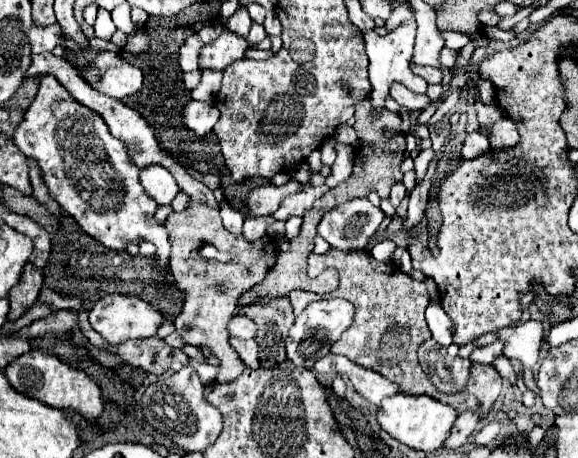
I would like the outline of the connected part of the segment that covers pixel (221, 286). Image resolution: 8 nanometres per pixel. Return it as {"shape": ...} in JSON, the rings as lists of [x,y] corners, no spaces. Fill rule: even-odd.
{"shape":[[[190,200],[185,212],[172,211],[165,221],[165,228],[171,242],[171,274],[177,290],[183,294],[185,304],[179,316],[175,318],[175,328],[183,336],[183,340],[197,348],[209,348],[221,360],[221,372],[217,374],[217,382],[229,382],[241,376],[243,364],[239,354],[229,344],[227,322],[233,314],[239,312],[237,298],[241,292],[247,292],[255,284],[259,284],[267,272],[277,262],[277,246],[273,242],[247,242],[243,234],[231,234],[223,222],[220,211],[206,204]],[[205,244],[213,244],[219,250],[233,250],[235,258],[231,262],[205,260],[201,258],[201,248]]]}

